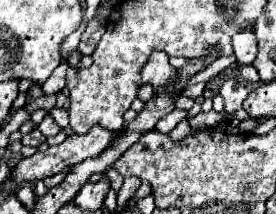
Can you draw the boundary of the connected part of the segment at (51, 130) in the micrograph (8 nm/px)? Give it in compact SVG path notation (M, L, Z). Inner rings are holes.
M47 114L45 118L42 120L42 122L37 126L38 129L40 129L40 132L46 137L52 137L56 135L60 127L57 125L55 120L50 114Z

